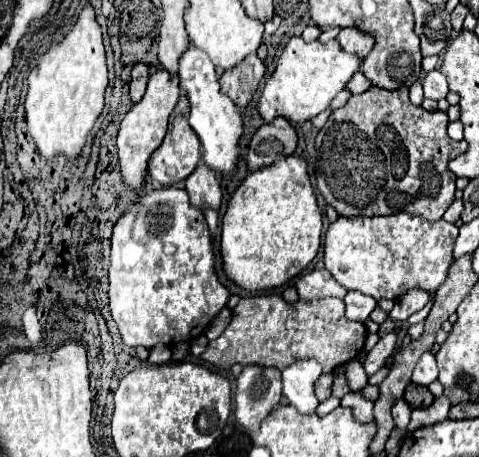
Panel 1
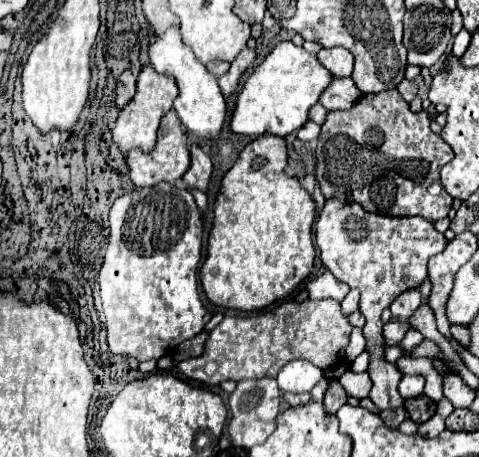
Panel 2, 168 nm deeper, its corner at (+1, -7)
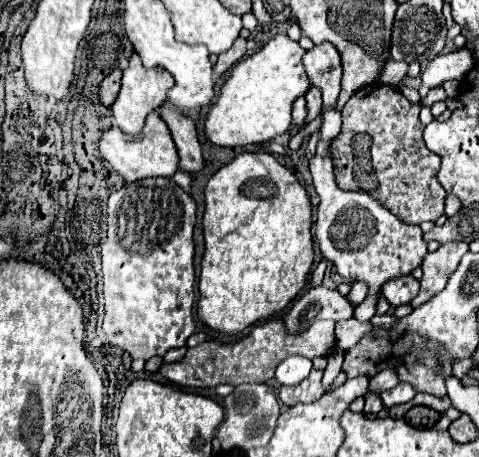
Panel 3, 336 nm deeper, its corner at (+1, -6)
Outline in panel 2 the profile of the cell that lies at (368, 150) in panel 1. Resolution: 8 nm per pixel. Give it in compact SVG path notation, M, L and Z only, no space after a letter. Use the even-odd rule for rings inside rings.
M394 88L394 90L388 90L388 92L378 92L378 94L368 94L368 96L362 96L360 102L356 102L352 108L348 110L334 110L334 112L328 112L326 116L326 122L322 124L322 132L320 132L320 138L318 138L318 148L316 148L316 180L318 180L318 186L324 194L324 198L338 198L342 202L358 202L366 212L372 212L372 214L386 214L386 216L422 216L430 222L436 222L440 218L446 218L450 208L452 208L452 196L444 190L444 186L440 184L440 168L450 162L454 158L452 154L452 148L438 136L432 132L430 128L430 118L428 118L428 112L412 112L408 108L408 102L400 96L400 92Z

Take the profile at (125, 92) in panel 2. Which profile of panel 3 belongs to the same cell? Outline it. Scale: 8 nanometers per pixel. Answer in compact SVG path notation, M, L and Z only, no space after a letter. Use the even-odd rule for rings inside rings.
M112 69L112 73L108 73L100 87L98 87L98 99L104 107L110 107L120 91L120 79L122 79L122 71L120 69Z

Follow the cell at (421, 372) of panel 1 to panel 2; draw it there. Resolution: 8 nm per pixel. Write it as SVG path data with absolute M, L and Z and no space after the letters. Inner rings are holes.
M416 374L416 376L402 376L398 390L400 390L402 398L416 398L416 396L422 394L424 382L426 382L426 380L424 380L424 376L420 376L420 374Z

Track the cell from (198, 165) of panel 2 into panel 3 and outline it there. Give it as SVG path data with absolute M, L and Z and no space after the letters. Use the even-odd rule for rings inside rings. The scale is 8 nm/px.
M166 103L160 105L160 117L164 119L164 123L168 125L172 133L172 141L180 157L180 169L186 173L200 171L204 165L204 159L202 159L198 137L196 137L194 121L186 113L180 113L180 109L172 109Z

